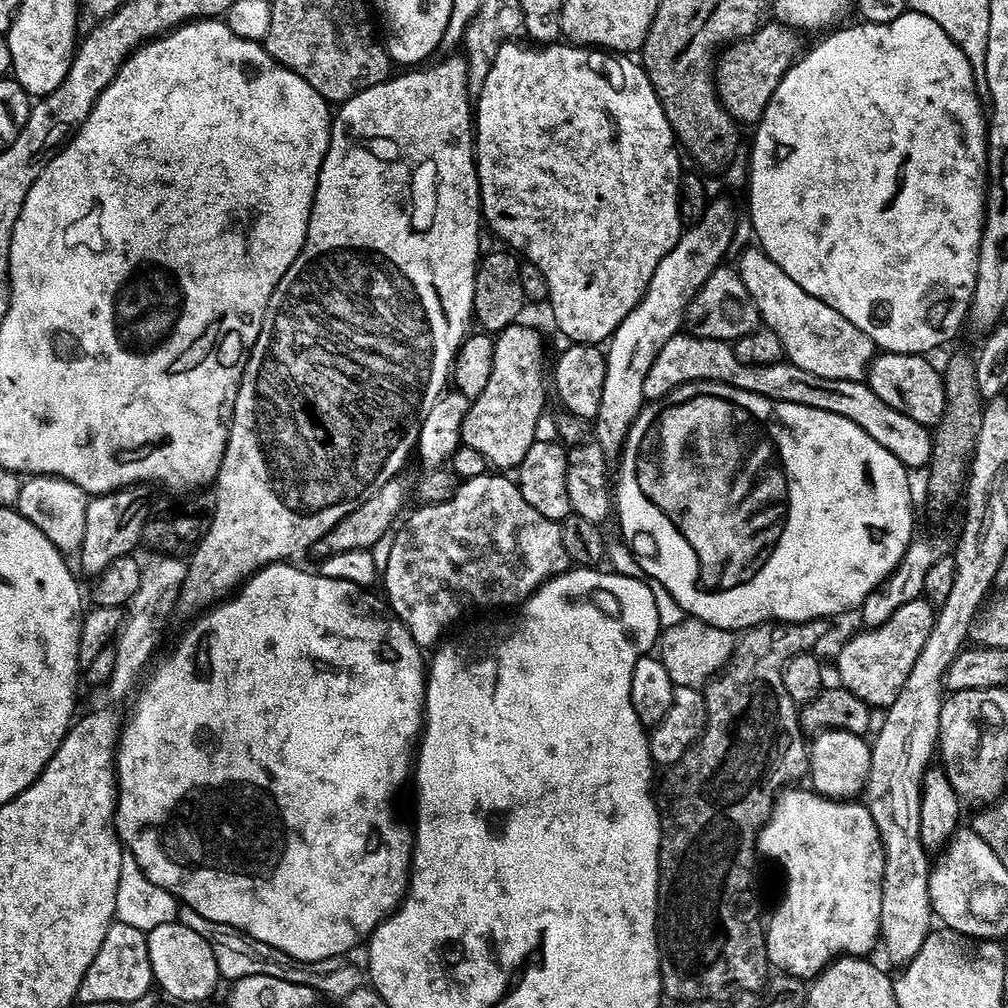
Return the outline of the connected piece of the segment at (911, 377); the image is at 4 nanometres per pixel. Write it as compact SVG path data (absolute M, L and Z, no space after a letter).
M881 351L873 355L866 383L878 398L882 398L882 402L886 402L886 406L894 406L894 410L914 418L914 422L934 426L942 418L946 406L944 377L941 369L937 365L935 368L923 355Z

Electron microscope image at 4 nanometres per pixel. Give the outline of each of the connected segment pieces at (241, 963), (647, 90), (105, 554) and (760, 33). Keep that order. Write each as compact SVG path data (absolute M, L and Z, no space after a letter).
M181 907L178 912L178 920L195 933L200 934L210 944L214 958L217 959L217 968L225 981L228 979L228 982L235 982L247 976L273 976L282 978L286 982L310 986L318 994L324 995L325 992L328 996L336 996L335 998L354 994L354 990L358 990L362 986L361 965L359 968L358 965L351 964L347 955L326 956L322 960L307 962L295 960L282 950L272 948L268 944L259 944L258 941L250 939L236 928L202 918L202 914L198 914L192 908Z
M510 39L502 46L498 46L498 54L494 54L494 62L490 66L490 74L486 74L486 82L474 100L474 147L476 150L476 173L478 174L478 182L480 183L480 211L483 219L486 221L487 227L489 224L509 244L505 244L509 249L515 250L525 261L536 266L544 276L545 284L548 287L546 300L548 304L552 303L552 316L556 319L556 324L560 327L561 334L569 336L567 339L573 344L595 344L600 346L611 337L612 331L620 325L622 318L626 318L626 314L630 314L630 310L634 310L634 306L638 306L638 302L646 294L646 290L650 286L650 278L654 278L654 270L657 269L658 262L661 262L662 258L666 257L667 252L680 238L682 231L682 219L680 215L682 169L680 170L680 156L682 157L682 152L678 147L676 135L672 133L672 127L662 110L662 102L658 98L658 94L654 90L650 78L644 73L643 67L637 61L636 64L632 61L633 57L631 55L617 54L599 48L589 48L567 42L553 42L543 46L529 46L527 43L524 43L525 45L516 43L515 39Z
M129 486L119 488L116 492L107 492L101 496L92 496L86 506L86 530L82 537L81 546L78 551L80 557L79 571L85 572L88 578L99 576L102 570L106 570L106 566L110 566L110 562L114 562L114 558L119 556L127 556L135 553L137 550L136 543L141 543L144 534L144 524L150 519L148 512L148 492L149 489L144 486Z
M765 23L752 35L727 45L714 64L716 93L724 103L726 111L741 125L755 125L768 105L768 99L774 94L778 82L788 73L802 52L801 33L797 29L791 28L789 24L771 23Z

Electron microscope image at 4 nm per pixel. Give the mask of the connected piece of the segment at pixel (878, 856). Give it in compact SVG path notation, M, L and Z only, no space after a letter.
M804 786L789 787L777 796L772 813L760 827L756 847L761 857L777 860L788 879L780 905L766 920L764 937L769 965L790 976L811 978L820 975L837 956L867 957L875 944L877 947L882 914L884 847L867 804L832 800L829 796L819 796L815 790L800 787Z

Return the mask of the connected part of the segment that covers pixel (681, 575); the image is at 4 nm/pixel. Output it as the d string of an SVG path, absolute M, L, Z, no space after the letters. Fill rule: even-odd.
M699 380L696 384L678 386L662 398L647 401L640 409L638 418L634 418L630 426L618 463L620 463L620 473L617 476L615 473L614 476L614 520L620 523L619 535L636 556L643 575L649 581L660 582L689 617L696 617L710 626L747 630L770 620L786 622L823 620L840 616L851 608L859 609L865 598L875 593L884 583L884 579L895 570L902 554L906 554L908 543L914 538L912 488L908 485L909 469L905 468L897 456L890 454L886 446L878 446L878 442L874 442L874 438L870 438L870 434L866 434L862 426L830 410L818 410L814 406L794 402L778 402L768 396L759 396L729 384L714 384L711 380ZM638 428L644 430L638 440L638 462L634 470L634 460L636 460L634 444ZM642 494L648 494L654 504L646 502ZM770 508L780 508L780 514L770 524L760 526L758 530L750 530L752 518Z

